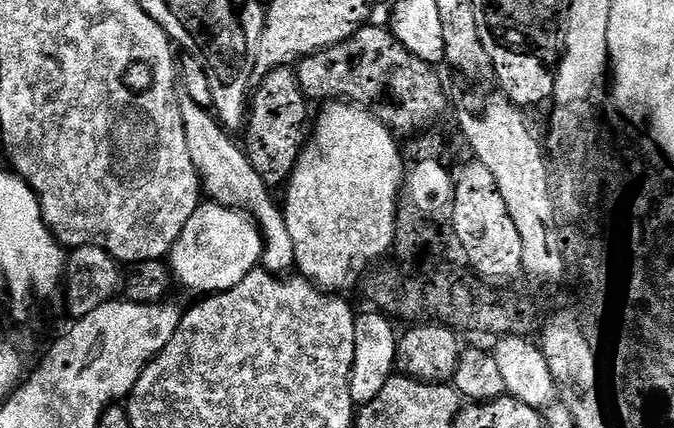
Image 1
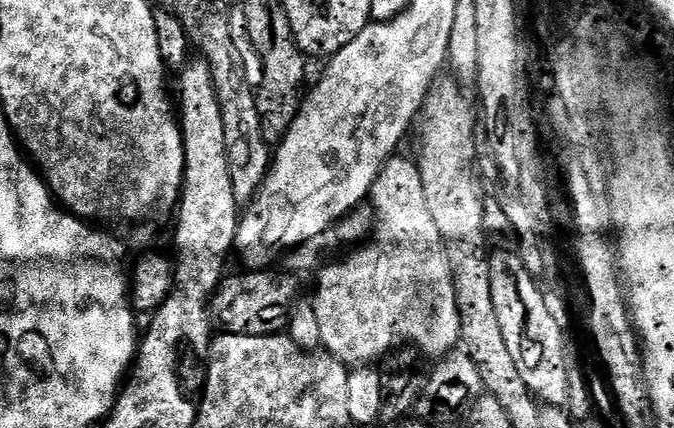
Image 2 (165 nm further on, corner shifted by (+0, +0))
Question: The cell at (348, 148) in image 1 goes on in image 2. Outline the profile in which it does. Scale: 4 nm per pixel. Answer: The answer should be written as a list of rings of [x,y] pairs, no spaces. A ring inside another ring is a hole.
[[[415,159],[400,160],[385,164],[380,175],[384,178],[384,184],[373,182],[373,188],[376,189],[376,197],[371,200],[374,208],[384,208],[384,216],[388,216],[388,228],[384,228],[384,240],[380,240],[380,248],[376,248],[376,252],[366,252],[363,247],[357,247],[360,256],[356,256],[356,260],[352,260],[352,264],[348,264],[348,268],[338,268],[332,262],[332,272],[326,272],[323,268],[320,271],[324,274],[324,292],[316,292],[320,295],[320,304],[311,301],[314,308],[314,314],[320,312],[318,317],[318,325],[321,331],[320,343],[326,349],[327,355],[336,357],[341,364],[345,366],[368,366],[373,362],[379,361],[381,358],[388,356],[393,351],[392,343],[400,340],[404,342],[414,342],[428,356],[434,357],[434,360],[441,359],[449,355],[455,348],[456,344],[460,344],[463,335],[463,320],[456,306],[456,284],[453,282],[452,267],[449,264],[449,258],[444,252],[444,244],[441,235],[438,234],[438,222],[434,222],[434,218],[430,215],[430,205],[426,202],[426,190],[422,190],[422,174],[416,169]]]

